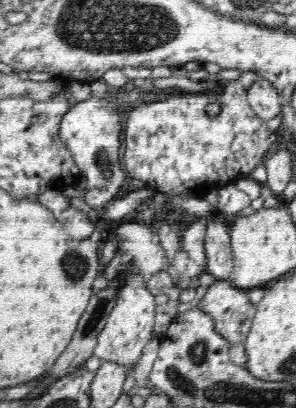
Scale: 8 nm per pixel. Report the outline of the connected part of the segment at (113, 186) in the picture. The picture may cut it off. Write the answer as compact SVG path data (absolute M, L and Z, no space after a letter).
M95 96L82 99L71 106L71 110L63 115L60 122L59 138L72 154L81 176L87 178L84 201L95 210L103 208L115 198L127 176L119 163L121 124L115 104L108 102L105 97Z

